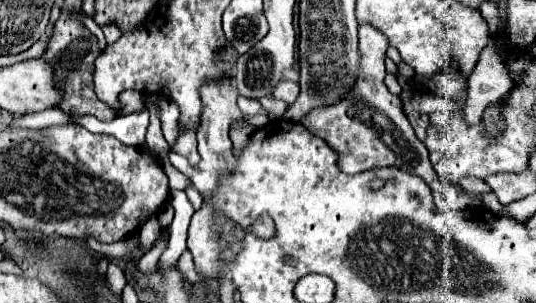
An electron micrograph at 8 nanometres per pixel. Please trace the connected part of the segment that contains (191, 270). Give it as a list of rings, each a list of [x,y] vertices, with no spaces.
[[[185,250],[185,252],[181,254],[177,266],[179,266],[179,270],[187,276],[189,282],[195,282],[195,274],[197,274],[197,270],[195,270],[195,264],[193,264],[193,258],[191,258],[191,252],[189,252],[189,250]]]

